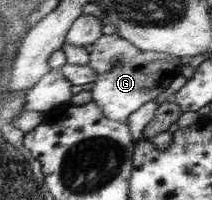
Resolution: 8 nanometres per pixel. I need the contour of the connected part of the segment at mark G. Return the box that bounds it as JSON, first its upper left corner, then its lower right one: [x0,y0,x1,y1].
[88,33,183,123]

